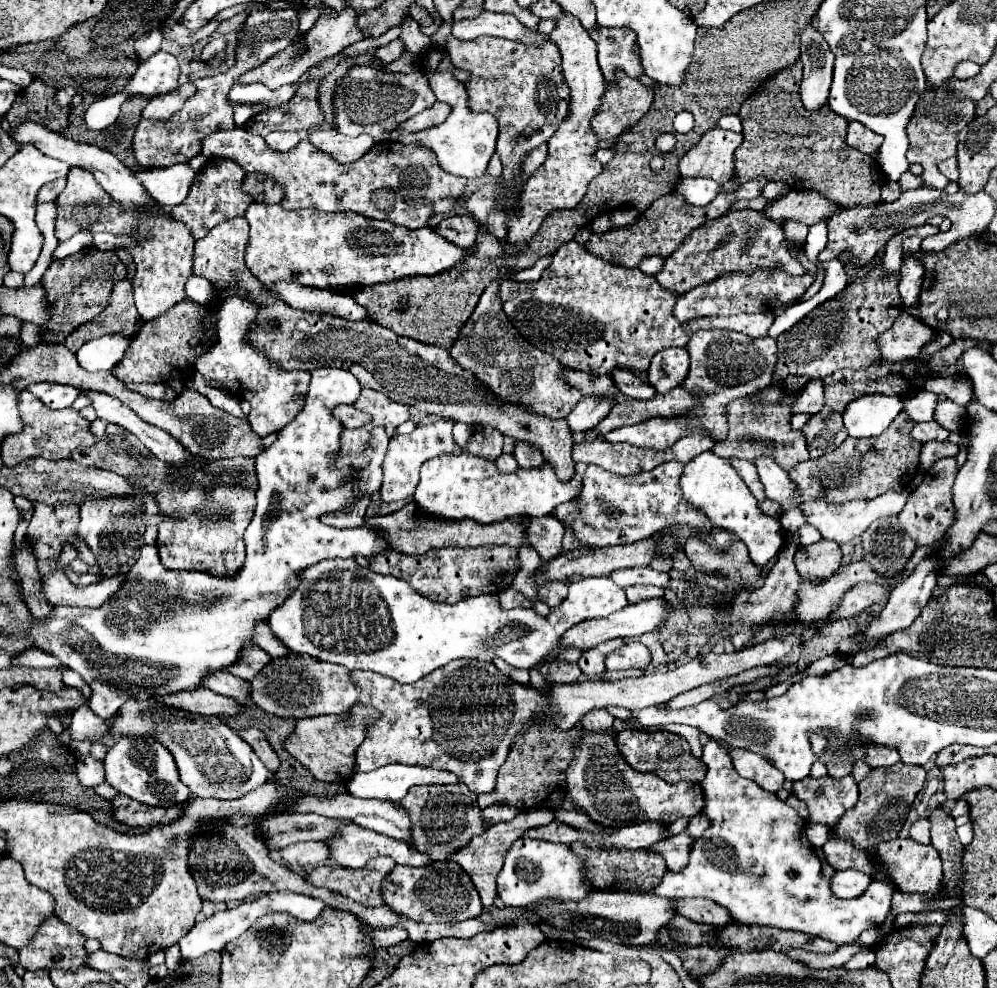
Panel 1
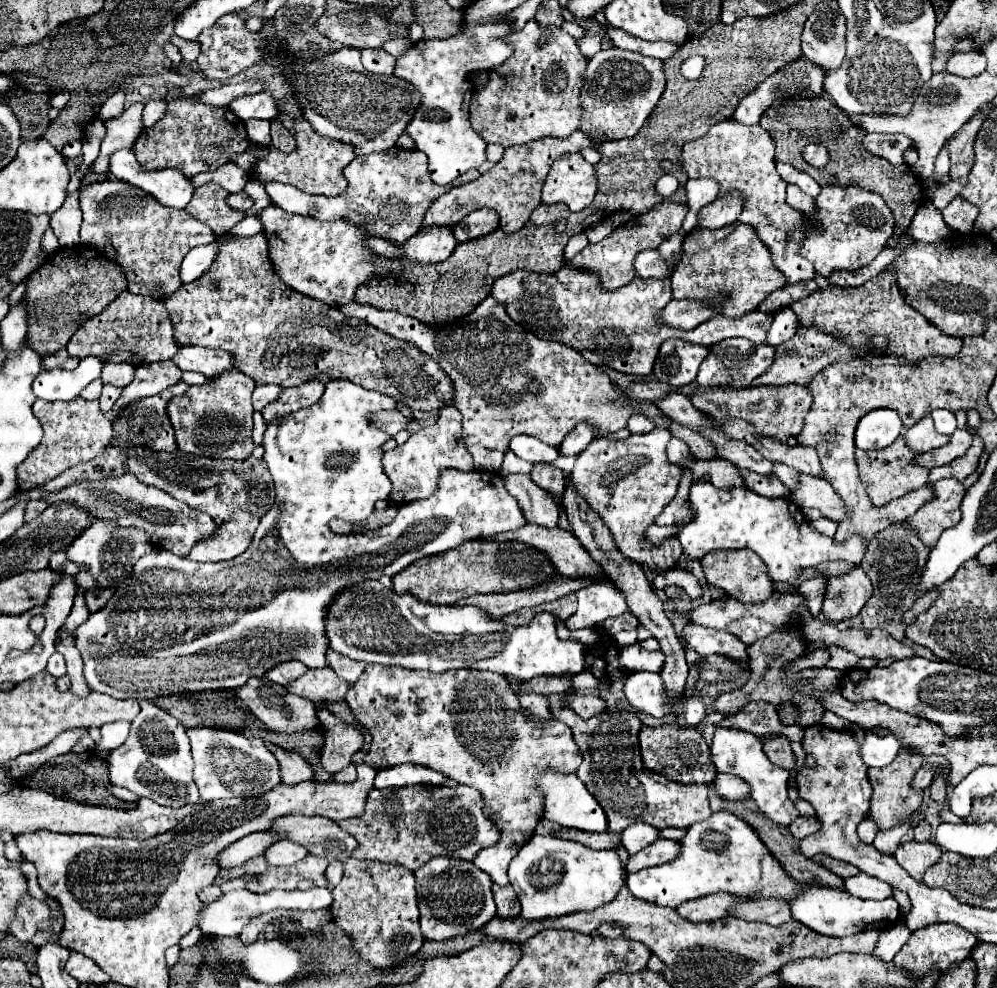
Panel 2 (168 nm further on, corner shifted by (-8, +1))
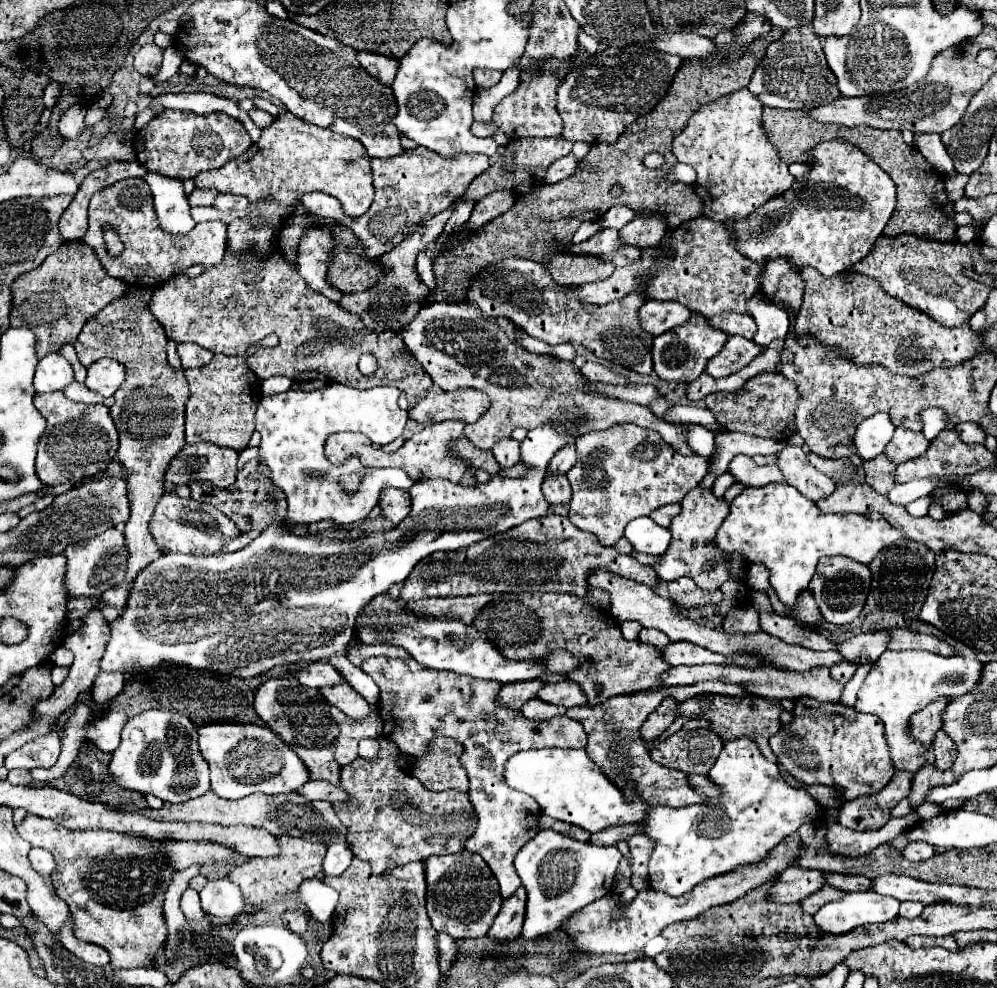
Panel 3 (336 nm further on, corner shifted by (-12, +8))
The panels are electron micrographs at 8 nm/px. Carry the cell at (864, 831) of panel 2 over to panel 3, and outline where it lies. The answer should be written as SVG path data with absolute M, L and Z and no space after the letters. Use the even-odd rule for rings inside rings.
M907 770L895 772L891 782L879 794L843 804L839 824L851 830L879 830L891 818L891 810L899 804L899 800L911 792L913 776L915 774Z

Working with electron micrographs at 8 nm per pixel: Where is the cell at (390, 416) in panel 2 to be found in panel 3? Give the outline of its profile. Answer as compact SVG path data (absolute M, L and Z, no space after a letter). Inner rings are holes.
M475 390L459 392L429 392L425 394L415 408L409 410L409 420L435 424L443 420L465 420L467 424L475 422L487 408L487 396Z

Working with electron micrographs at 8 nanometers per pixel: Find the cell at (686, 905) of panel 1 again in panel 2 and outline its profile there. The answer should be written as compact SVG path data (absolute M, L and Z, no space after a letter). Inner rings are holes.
M777 897L739 903L731 907L731 915L745 921L761 921L769 925L783 925L793 919L791 911L787 909L787 901L779 901Z

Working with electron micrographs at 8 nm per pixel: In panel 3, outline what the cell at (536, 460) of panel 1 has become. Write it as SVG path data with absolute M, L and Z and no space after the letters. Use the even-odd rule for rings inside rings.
M547 472L543 480L543 494L549 504L565 504L571 500L571 486L565 474Z

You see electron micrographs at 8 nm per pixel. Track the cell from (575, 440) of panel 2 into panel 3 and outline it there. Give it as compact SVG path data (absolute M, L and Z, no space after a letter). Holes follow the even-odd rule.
M565 444L563 448L557 450L553 460L549 462L549 472L567 472L575 462L577 462L575 444Z

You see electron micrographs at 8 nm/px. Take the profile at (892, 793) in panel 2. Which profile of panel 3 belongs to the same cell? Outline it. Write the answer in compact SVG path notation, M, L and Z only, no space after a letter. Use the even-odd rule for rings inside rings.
M939 698L939 702L931 702L921 712L915 712L909 720L909 738L921 742L925 748L935 740L937 730L941 728L941 712L949 704L949 698Z

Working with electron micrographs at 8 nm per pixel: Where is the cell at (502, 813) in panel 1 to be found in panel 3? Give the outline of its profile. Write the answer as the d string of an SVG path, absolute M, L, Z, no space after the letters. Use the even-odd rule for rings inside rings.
M369 658L361 664L361 670L371 674L381 690L377 712L383 718L383 738L391 740L401 754L419 758L431 750L431 742L439 736L453 738L463 746L459 762L469 774L469 798L479 822L467 842L467 850L483 856L499 882L501 896L509 898L521 886L513 858L539 832L541 808L531 796L507 786L503 776L505 764L521 750L547 746L585 748L587 734L583 726L569 716L555 716L543 722L529 720L519 710L497 702L499 682L471 678L451 670L431 670L419 666L413 658Z

